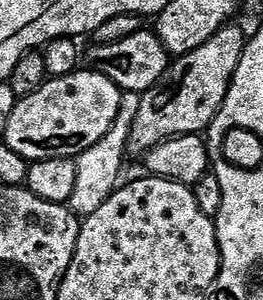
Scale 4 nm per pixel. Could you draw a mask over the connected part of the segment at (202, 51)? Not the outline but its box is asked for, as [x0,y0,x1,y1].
[128,23,247,155]

